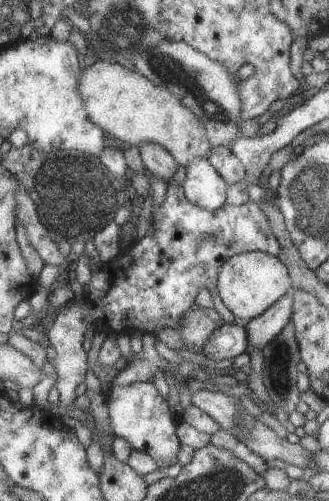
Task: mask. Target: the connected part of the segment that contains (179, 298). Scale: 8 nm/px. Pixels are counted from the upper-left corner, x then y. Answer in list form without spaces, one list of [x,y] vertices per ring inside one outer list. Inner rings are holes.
[[[167,183],[165,186],[166,192],[164,193],[164,200],[159,204],[159,207],[153,212],[151,216],[150,226],[140,239],[133,239],[131,243],[126,246],[122,246],[119,250],[119,253],[109,260],[107,263],[104,263],[104,268],[101,268],[99,271],[93,273],[92,278],[89,283],[86,283],[84,286],[84,293],[80,300],[71,300],[67,302],[64,306],[59,307],[55,310],[54,320],[52,321],[51,326],[47,330],[46,334],[48,335],[48,340],[53,348],[56,350],[56,359],[54,360],[54,367],[58,374],[58,381],[56,386],[59,388],[61,394],[62,403],[65,405],[74,405],[76,397],[76,388],[80,382],[87,381],[87,372],[88,370],[88,354],[84,350],[84,332],[88,328],[92,328],[93,331],[103,332],[104,336],[110,337],[114,336],[117,338],[121,335],[126,335],[130,337],[133,333],[138,331],[139,333],[152,333],[157,334],[162,328],[179,328],[180,319],[183,318],[183,314],[190,309],[195,304],[195,298],[198,296],[201,290],[207,290],[208,294],[217,293],[217,276],[219,274],[219,268],[221,263],[225,260],[228,260],[231,256],[245,253],[248,251],[262,251],[263,253],[277,256],[280,252],[280,247],[278,241],[276,240],[275,234],[272,232],[270,225],[267,223],[265,214],[260,210],[260,207],[254,203],[254,201],[248,200],[240,206],[234,206],[224,203],[220,208],[215,208],[214,210],[209,211],[208,209],[200,208],[191,202],[188,202],[183,193],[183,188],[178,184]]]

